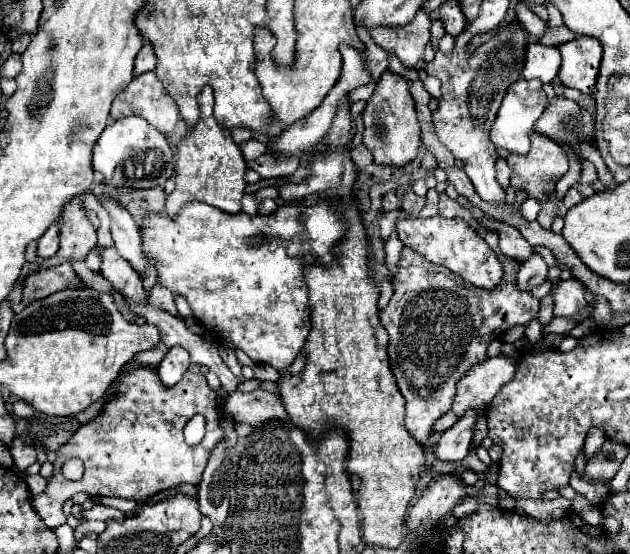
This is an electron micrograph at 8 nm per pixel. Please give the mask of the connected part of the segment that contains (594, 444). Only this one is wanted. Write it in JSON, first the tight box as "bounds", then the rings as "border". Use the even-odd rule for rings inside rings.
{"bounds":[583,430,605,458],"border":[[[591,430],[591,432],[587,434],[585,448],[583,448],[585,456],[587,456],[587,458],[593,458],[595,452],[603,446],[603,442],[605,442],[605,434],[603,434],[603,430]]]}

